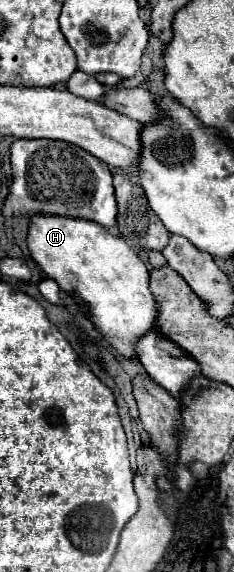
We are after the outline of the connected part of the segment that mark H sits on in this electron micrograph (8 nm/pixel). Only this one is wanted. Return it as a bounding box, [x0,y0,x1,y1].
[28,215,158,359]

